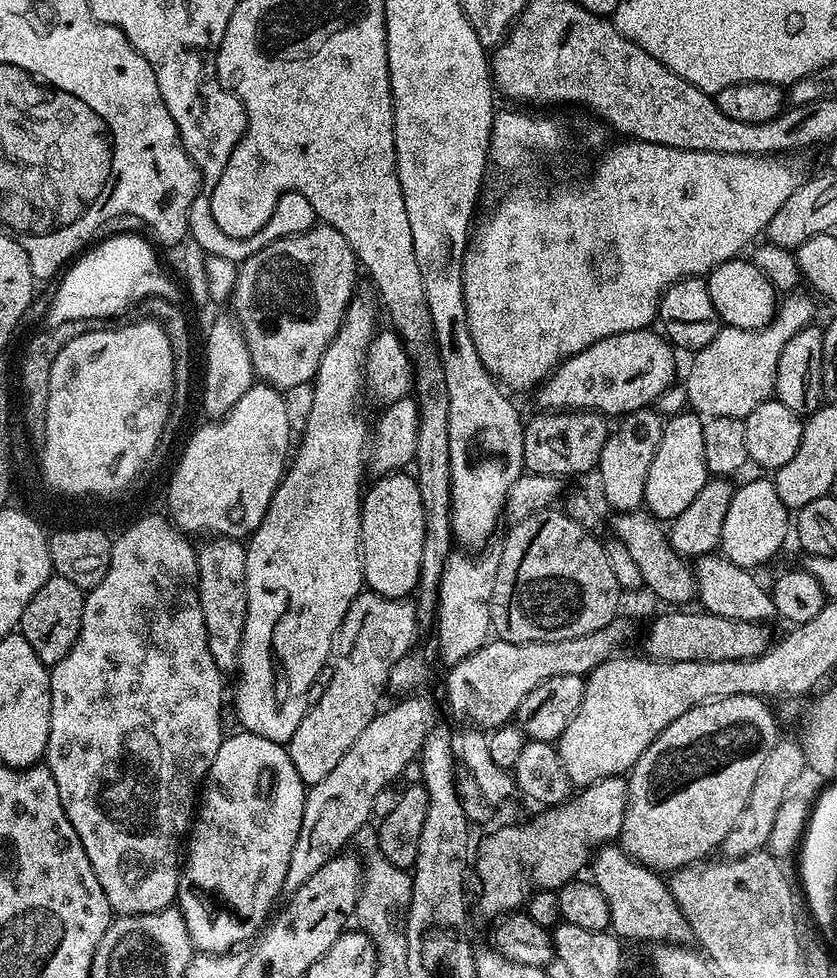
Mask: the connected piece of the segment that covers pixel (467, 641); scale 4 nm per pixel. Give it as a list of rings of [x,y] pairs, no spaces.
[[[453,550],[442,570],[434,629],[436,628],[436,648],[440,651],[441,658],[445,660],[445,665],[454,665],[462,658],[474,654],[490,639],[492,595],[500,565],[500,554],[496,550],[488,551],[465,554],[463,551]]]

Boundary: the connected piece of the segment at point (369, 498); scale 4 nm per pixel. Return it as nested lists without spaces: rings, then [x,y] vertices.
[[[404,470],[381,475],[377,480],[380,481],[372,489],[369,487],[363,493],[360,506],[360,554],[364,561],[364,583],[379,596],[395,600],[408,598],[420,583],[424,541],[422,494],[416,485],[415,475]]]

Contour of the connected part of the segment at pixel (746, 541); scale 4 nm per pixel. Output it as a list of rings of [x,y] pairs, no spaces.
[[[771,479],[748,480],[732,494],[730,510],[726,510],[726,522],[722,522],[719,551],[727,560],[749,570],[756,570],[775,552],[779,553],[783,539],[790,527],[790,510],[778,498],[778,490]]]

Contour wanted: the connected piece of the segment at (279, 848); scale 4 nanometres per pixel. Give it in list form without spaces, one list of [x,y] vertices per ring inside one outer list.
[[[236,730],[233,736],[225,735],[198,796],[176,891],[175,903],[186,918],[186,930],[197,953],[231,952],[243,945],[240,944],[243,940],[251,941],[265,927],[273,911],[272,903],[284,886],[290,850],[298,842],[305,795],[306,786],[298,770],[294,770],[285,745],[243,730]]]

